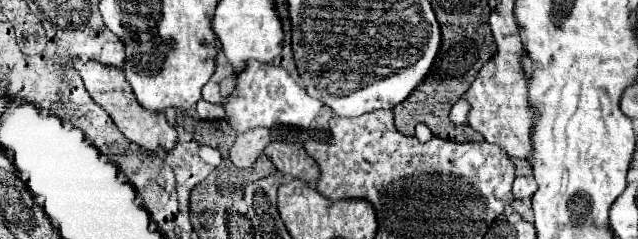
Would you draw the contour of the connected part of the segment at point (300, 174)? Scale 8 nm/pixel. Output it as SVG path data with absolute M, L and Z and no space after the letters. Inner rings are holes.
M271 142L265 148L265 154L275 164L275 168L285 176L289 174L303 182L315 182L319 178L317 162L313 162L313 158L307 156L307 152L301 144Z

